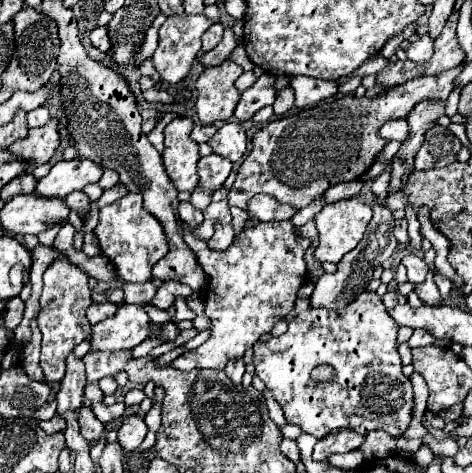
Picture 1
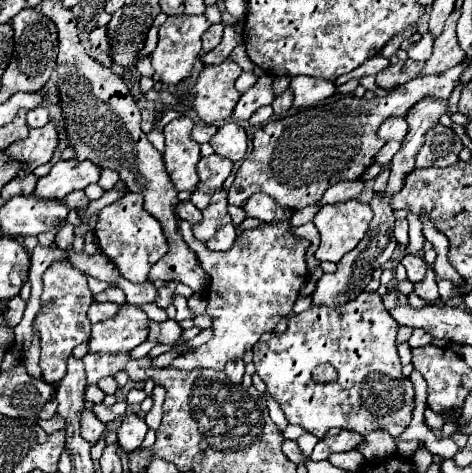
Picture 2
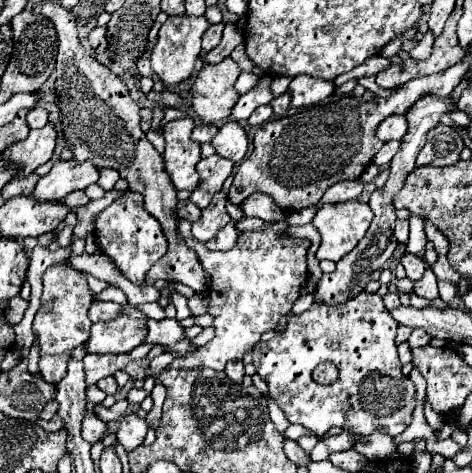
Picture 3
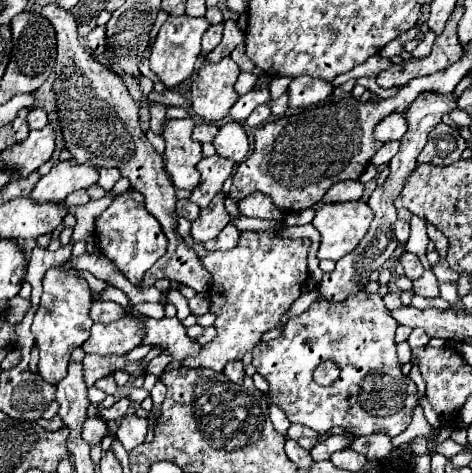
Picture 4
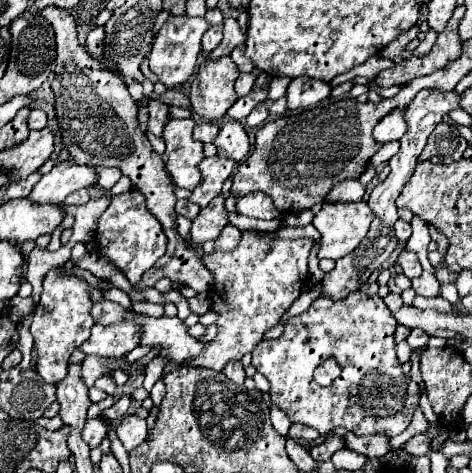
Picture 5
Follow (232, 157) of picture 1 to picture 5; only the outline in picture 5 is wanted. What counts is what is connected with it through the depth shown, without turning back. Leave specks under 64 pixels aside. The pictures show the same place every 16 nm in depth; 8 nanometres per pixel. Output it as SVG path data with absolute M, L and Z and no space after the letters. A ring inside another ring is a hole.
M226 122L220 128L220 132L214 140L214 146L220 156L230 158L234 162L242 162L250 150L248 136L246 136L244 126L240 122Z

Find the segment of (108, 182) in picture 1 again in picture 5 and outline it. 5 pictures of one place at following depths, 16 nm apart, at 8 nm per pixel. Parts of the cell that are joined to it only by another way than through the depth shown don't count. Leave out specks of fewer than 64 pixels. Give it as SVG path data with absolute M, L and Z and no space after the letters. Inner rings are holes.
M116 167L103 168L98 174L98 184L106 191L109 191L122 176L120 169Z

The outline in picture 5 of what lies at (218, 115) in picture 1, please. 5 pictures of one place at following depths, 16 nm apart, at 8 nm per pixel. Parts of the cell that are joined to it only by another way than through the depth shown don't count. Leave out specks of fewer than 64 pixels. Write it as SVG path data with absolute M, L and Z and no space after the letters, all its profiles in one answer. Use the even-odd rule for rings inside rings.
M224 56L218 62L206 60L190 86L192 110L208 122L224 118L228 108L238 100L234 92L238 74L238 66L230 56Z

